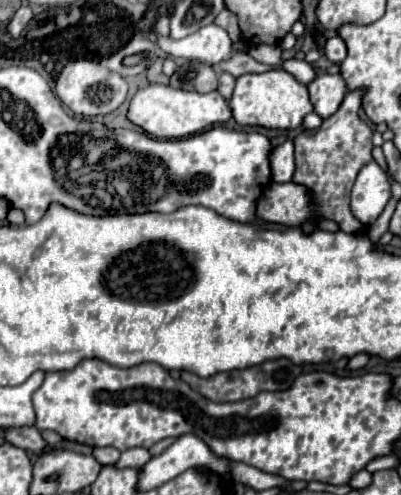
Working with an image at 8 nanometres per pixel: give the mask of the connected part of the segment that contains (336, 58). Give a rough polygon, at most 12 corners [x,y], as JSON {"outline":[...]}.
{"outline":[[340,36],[326,42],[324,54],[330,62],[340,64],[346,58],[346,44]]}

